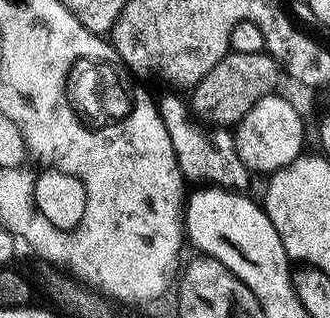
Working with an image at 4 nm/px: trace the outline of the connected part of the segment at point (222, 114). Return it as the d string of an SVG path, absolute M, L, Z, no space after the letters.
M228 51L219 60L217 67L213 67L209 75L202 77L193 86L192 93L195 94L189 98L189 105L196 118L204 122L212 121L212 126L234 127L256 103L272 96L278 90L275 88L279 85L279 77L281 78L279 62L270 53L264 51L253 55L241 55Z

